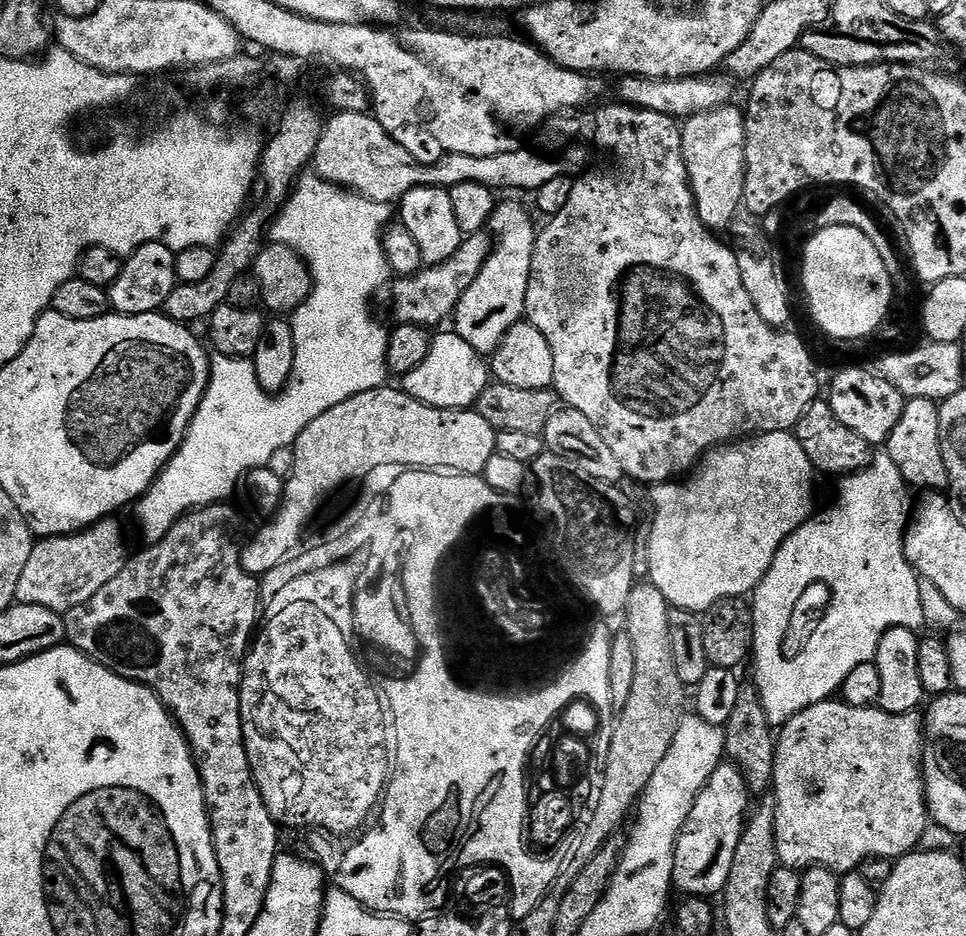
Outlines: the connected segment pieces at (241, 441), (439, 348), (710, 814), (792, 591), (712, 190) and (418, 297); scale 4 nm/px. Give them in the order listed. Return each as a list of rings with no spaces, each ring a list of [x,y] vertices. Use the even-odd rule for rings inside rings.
[[[304,174],[297,180],[296,187],[292,189],[291,196],[288,197],[287,202],[284,203],[284,207],[277,212],[276,219],[270,224],[271,243],[290,246],[290,250],[294,250],[304,259],[304,265],[308,267],[312,275],[312,292],[306,298],[306,302],[302,306],[298,306],[295,312],[291,313],[290,316],[290,323],[294,330],[294,370],[292,371],[292,377],[288,380],[288,387],[279,394],[264,392],[256,377],[256,371],[254,370],[251,359],[232,359],[229,356],[219,354],[211,357],[212,376],[208,380],[208,389],[202,398],[202,402],[198,406],[198,410],[194,414],[194,418],[188,423],[188,433],[184,435],[184,440],[180,443],[180,448],[172,456],[172,461],[161,470],[154,483],[148,487],[148,491],[145,492],[134,505],[136,520],[140,523],[140,528],[144,531],[145,541],[147,541],[148,544],[158,543],[160,539],[172,529],[173,524],[175,524],[181,516],[197,508],[227,501],[229,497],[235,493],[240,478],[245,476],[250,468],[263,468],[268,465],[270,458],[274,458],[274,453],[276,453],[277,450],[292,448],[296,440],[302,434],[302,430],[306,430],[306,426],[310,426],[310,422],[314,422],[314,418],[322,418],[322,414],[326,414],[326,410],[330,410],[334,406],[346,402],[346,398],[350,398],[354,394],[362,394],[366,390],[385,387],[387,380],[384,379],[389,379],[390,376],[388,363],[386,362],[386,350],[388,349],[390,332],[387,327],[384,329],[383,326],[372,317],[372,299],[375,298],[376,291],[378,291],[384,283],[385,287],[390,280],[388,263],[386,262],[386,254],[384,253],[384,230],[388,227],[393,216],[393,205],[379,204],[370,198],[360,196],[357,192],[350,192],[347,188],[339,188],[336,184],[327,184],[323,178],[315,174]]]
[[[454,330],[437,331],[432,337],[430,354],[410,374],[402,378],[402,391],[418,402],[435,408],[471,409],[478,402],[482,390],[490,383],[490,368],[485,357],[466,338]]]
[[[731,762],[719,764],[698,798],[694,798],[694,810],[690,810],[690,818],[686,818],[674,846],[672,887],[677,893],[705,898],[716,898],[723,893],[730,878],[730,866],[734,866],[734,850],[738,850],[746,823],[748,799],[746,778],[742,778],[738,766]]]
[[[887,451],[877,452],[880,453],[877,456],[875,453],[859,472],[851,473],[839,481],[836,501],[825,512],[817,511],[809,516],[805,524],[798,526],[798,530],[794,530],[794,534],[782,542],[778,554],[774,554],[770,570],[766,570],[762,582],[751,593],[754,634],[750,665],[756,671],[754,683],[762,698],[762,710],[766,710],[766,718],[773,726],[783,726],[787,720],[794,718],[794,714],[823,700],[833,699],[851,671],[875,661],[878,642],[882,642],[882,634],[886,634],[886,630],[905,628],[919,633],[925,627],[921,595],[918,594],[920,577],[904,553],[904,533],[910,523],[910,485],[902,478],[902,470],[894,466]],[[820,580],[828,580],[828,584],[836,588],[836,600],[832,600],[828,620],[816,628],[816,636],[808,640],[808,648],[804,648],[796,660],[784,660],[784,656],[776,660],[784,628],[792,628],[792,624],[796,624],[796,620],[788,620],[788,616],[792,616],[792,608],[796,608],[800,595]]]
[[[725,106],[689,116],[683,121],[680,137],[698,218],[713,230],[731,225],[744,203],[746,126],[743,111],[736,106]]]
[[[487,231],[470,234],[461,239],[458,250],[454,250],[454,255],[446,258],[446,262],[425,266],[413,276],[401,276],[393,279],[390,289],[392,288],[392,312],[396,315],[396,318],[394,318],[395,323],[413,324],[414,326],[422,326],[423,328],[432,330],[440,326],[435,326],[435,324],[442,323],[447,316],[449,319],[455,313],[462,294],[466,294],[466,290],[470,290],[470,286],[474,286],[474,278],[478,278],[478,274],[482,270],[486,258],[492,253],[493,243],[493,237]]]

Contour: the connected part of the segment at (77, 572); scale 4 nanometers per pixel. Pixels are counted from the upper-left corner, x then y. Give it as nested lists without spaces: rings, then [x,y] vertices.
[[[116,518],[102,519],[92,527],[74,532],[71,536],[50,536],[33,543],[30,562],[26,562],[26,570],[22,570],[22,579],[18,582],[16,599],[22,604],[46,606],[63,614],[94,598],[94,594],[98,594],[98,590],[102,590],[102,586],[106,586],[106,582],[110,582],[110,578],[114,578],[114,574],[118,574],[125,563],[124,532]]]

